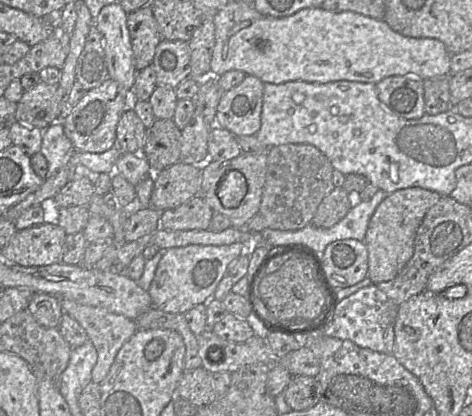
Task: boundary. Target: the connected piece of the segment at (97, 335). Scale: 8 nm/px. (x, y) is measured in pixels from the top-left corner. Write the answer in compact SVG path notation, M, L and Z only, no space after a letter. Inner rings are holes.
M66 298L58 299L64 313L69 314L85 329L89 339L95 346L98 357L92 369L91 377L93 382L100 383L108 374L120 348L138 331L136 323L134 319L109 312L103 308L82 305Z

